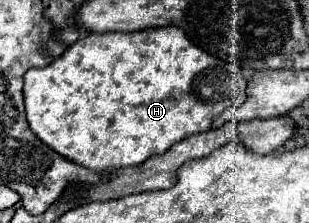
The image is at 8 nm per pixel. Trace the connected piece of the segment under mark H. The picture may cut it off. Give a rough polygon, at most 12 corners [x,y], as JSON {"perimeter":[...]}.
{"perimeter":[[182,28],[86,34],[24,74],[30,130],[138,166],[242,102]]}

